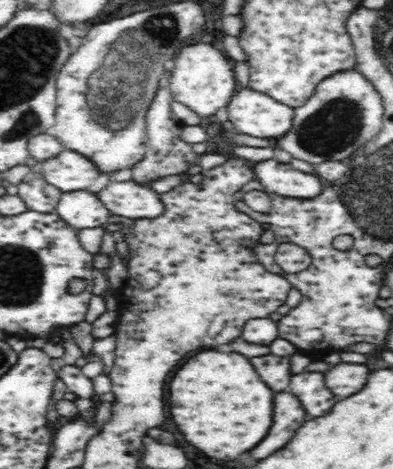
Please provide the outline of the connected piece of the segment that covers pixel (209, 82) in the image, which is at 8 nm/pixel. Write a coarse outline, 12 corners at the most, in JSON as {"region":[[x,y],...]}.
{"region":[[210,44],[175,56],[168,90],[212,119],[237,91],[232,62]]}

